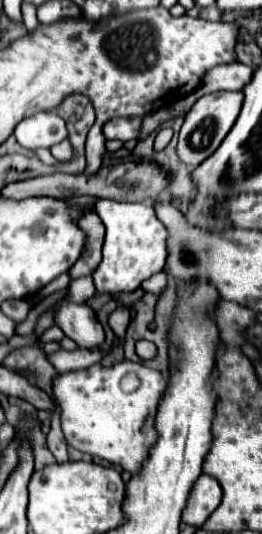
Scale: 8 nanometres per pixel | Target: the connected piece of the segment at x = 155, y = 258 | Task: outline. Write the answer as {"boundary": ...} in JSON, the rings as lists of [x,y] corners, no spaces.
{"boundary":[[[96,200],[96,214],[106,226],[102,262],[92,274],[96,294],[122,294],[134,292],[152,274],[162,272],[166,262],[166,228],[156,218],[152,206],[122,204],[114,200]]]}

